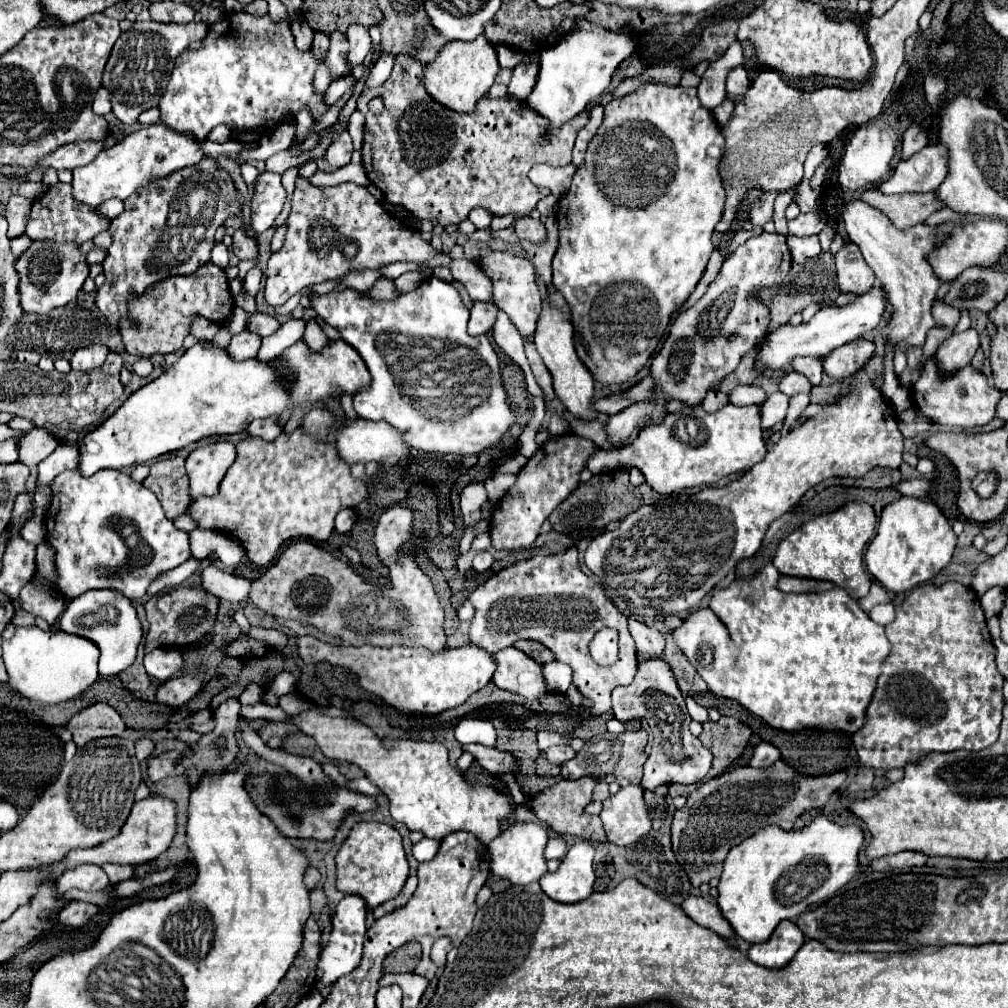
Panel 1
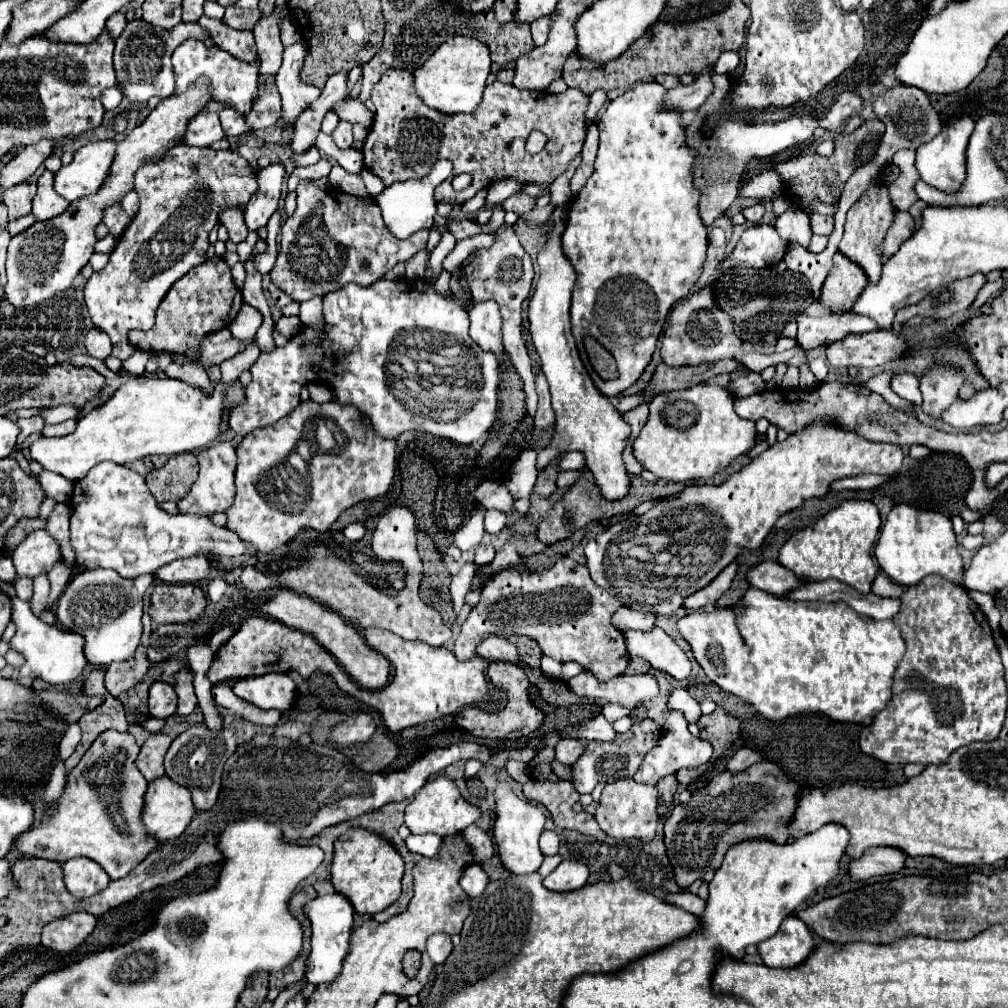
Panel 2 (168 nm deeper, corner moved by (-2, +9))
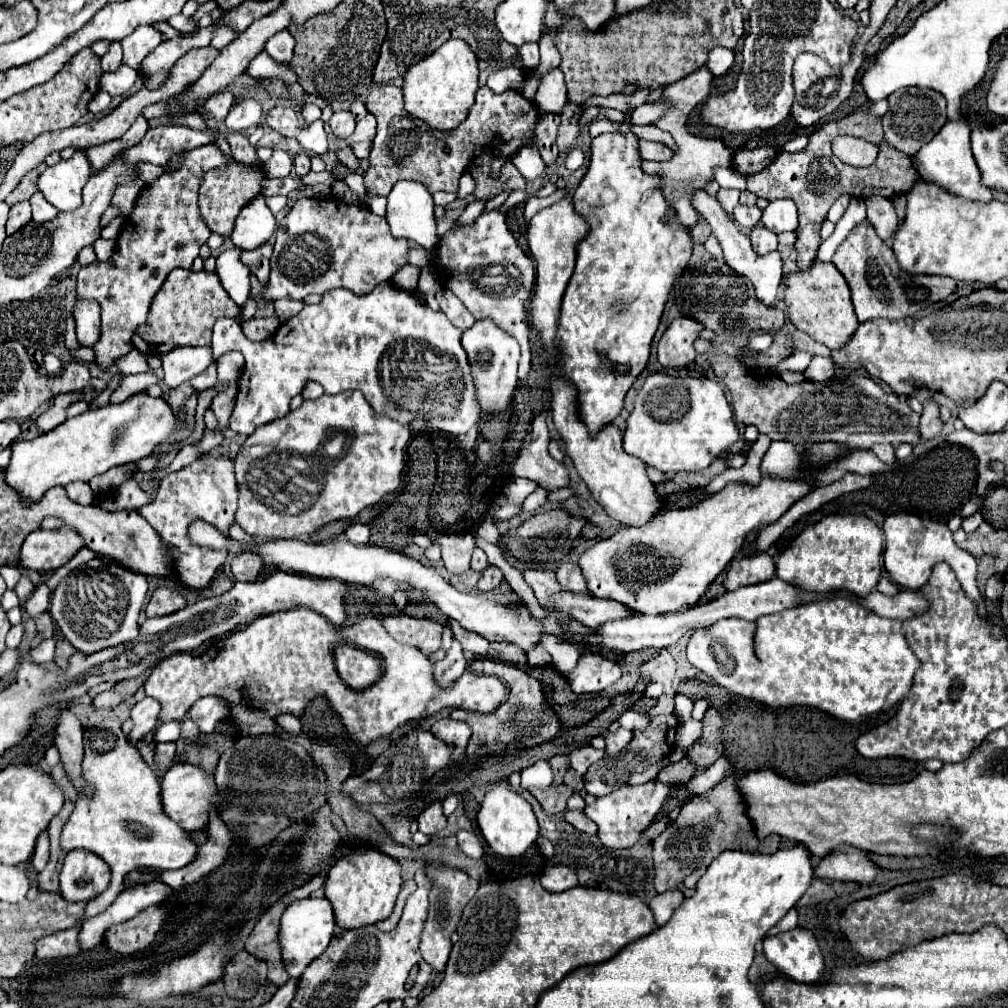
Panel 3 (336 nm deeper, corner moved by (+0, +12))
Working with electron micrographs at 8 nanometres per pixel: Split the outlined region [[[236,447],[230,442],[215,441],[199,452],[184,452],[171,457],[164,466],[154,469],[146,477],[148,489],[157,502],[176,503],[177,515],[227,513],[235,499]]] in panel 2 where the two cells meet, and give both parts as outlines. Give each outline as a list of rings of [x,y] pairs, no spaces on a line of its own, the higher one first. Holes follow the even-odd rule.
[[[215,441],[196,452],[199,463],[199,474],[196,482],[192,484],[188,494],[184,495],[178,503],[177,515],[203,515],[206,517],[217,513],[227,513],[235,499],[235,471],[236,471],[236,447],[230,442]]]
[[[184,452],[174,455],[164,466],[151,471],[145,480],[157,502],[178,503],[188,494],[198,474],[199,463],[196,452]]]

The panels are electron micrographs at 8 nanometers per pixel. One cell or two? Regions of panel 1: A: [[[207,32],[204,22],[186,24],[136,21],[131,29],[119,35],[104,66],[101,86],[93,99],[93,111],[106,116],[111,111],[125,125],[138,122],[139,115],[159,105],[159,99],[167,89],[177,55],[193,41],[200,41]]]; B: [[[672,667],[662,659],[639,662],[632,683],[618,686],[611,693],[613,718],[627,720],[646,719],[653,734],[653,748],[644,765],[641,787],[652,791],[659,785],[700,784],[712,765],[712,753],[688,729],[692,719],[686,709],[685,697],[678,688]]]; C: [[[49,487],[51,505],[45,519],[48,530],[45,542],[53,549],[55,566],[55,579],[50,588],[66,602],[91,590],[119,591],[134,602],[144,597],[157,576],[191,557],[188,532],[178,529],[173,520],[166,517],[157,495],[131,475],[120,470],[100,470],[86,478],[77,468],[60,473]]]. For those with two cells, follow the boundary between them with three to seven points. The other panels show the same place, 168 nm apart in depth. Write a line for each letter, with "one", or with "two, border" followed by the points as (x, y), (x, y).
A: two, border (101, 86), (109, 93), (112, 110)
B: one
C: one

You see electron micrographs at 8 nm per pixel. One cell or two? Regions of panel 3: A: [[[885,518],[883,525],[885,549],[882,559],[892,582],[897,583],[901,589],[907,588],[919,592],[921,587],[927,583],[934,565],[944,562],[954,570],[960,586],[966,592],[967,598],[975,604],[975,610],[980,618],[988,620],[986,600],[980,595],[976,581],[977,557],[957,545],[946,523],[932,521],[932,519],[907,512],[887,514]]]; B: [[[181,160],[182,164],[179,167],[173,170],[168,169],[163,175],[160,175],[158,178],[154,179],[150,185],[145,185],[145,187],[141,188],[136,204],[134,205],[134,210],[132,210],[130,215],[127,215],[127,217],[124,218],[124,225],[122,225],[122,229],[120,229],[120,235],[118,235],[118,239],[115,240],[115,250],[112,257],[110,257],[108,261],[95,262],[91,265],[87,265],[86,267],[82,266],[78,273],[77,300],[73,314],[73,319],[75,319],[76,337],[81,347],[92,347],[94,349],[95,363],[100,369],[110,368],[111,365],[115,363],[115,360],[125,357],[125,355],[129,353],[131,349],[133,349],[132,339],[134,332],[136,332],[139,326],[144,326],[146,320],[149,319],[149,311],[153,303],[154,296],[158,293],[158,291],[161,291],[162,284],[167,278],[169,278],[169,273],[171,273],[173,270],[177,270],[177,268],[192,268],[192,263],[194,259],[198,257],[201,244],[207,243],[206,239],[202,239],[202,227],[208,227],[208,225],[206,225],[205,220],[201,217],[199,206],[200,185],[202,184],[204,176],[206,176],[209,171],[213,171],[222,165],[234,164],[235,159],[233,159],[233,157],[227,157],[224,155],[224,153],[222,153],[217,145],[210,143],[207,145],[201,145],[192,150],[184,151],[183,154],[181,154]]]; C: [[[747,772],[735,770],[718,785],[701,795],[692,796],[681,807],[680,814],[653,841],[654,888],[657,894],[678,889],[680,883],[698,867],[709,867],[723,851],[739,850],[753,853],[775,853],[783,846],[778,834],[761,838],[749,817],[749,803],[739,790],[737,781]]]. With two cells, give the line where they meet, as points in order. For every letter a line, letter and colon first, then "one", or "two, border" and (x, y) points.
A: one
B: two, border (77, 298), (92, 299), (100, 308), (100, 334), (93, 347)
C: one

